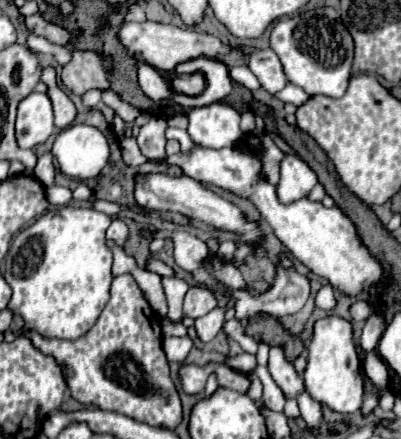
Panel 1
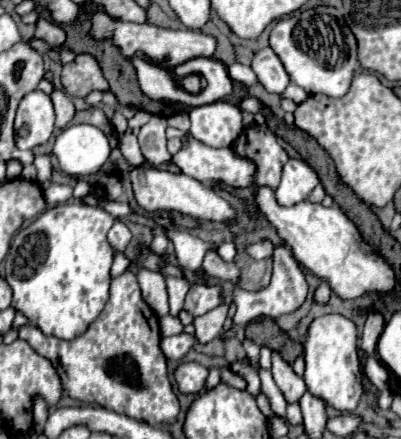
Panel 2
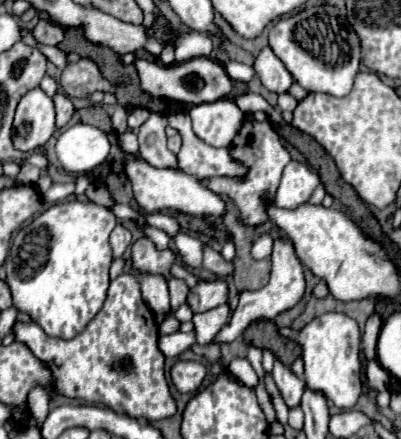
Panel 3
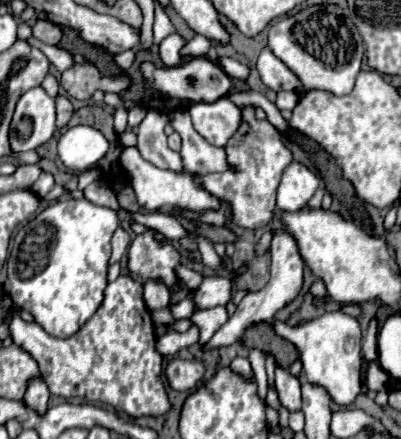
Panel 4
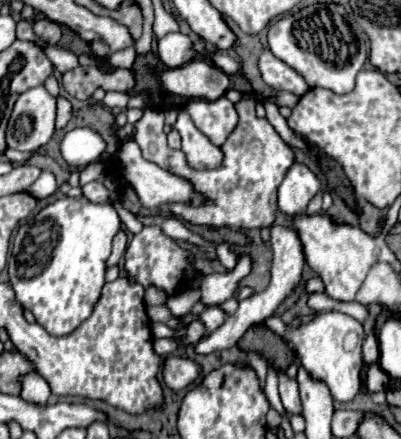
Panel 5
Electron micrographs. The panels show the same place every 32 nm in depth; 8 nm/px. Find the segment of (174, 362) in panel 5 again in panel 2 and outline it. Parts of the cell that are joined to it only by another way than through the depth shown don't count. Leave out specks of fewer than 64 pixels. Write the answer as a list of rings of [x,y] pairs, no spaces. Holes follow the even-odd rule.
[[[182,362],[176,370],[176,382],[180,392],[186,394],[198,394],[204,388],[208,376],[208,368],[196,364],[196,362]]]

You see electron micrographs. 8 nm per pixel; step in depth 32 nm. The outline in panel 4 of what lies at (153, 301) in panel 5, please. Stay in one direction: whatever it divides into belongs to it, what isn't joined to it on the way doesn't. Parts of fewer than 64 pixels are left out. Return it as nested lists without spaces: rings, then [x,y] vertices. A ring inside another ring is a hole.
[[[146,280],[142,288],[144,288],[144,302],[148,304],[150,310],[168,308],[168,304],[170,304],[170,290],[164,288],[164,284],[160,284],[158,280]]]

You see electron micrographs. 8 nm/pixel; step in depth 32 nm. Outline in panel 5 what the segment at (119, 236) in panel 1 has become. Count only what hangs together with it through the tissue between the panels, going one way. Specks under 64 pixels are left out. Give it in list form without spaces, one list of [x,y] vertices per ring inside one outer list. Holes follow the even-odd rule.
[[[120,230],[116,236],[114,236],[114,242],[112,242],[112,254],[108,258],[108,266],[114,266],[118,264],[118,260],[124,256],[126,252],[126,246],[128,246],[128,234],[124,230]]]

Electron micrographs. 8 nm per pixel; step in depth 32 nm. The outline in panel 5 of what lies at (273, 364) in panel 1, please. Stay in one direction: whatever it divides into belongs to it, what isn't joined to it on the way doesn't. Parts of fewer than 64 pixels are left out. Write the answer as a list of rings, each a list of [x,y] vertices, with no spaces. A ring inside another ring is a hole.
[[[278,370],[278,390],[280,390],[280,400],[286,408],[288,414],[300,414],[302,404],[300,404],[300,394],[298,394],[298,382],[294,378],[288,378],[286,372]]]

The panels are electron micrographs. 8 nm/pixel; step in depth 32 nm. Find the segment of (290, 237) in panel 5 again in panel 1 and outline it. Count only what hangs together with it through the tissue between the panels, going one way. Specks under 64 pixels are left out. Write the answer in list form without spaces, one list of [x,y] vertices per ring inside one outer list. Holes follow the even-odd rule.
[[[282,258],[276,268],[276,278],[272,280],[272,288],[266,294],[252,296],[248,292],[236,290],[236,318],[246,320],[256,314],[270,316],[286,316],[296,314],[310,296],[310,280],[302,274],[296,274],[288,258]]]

